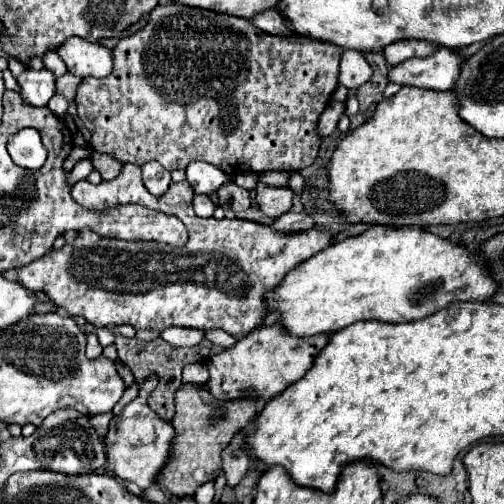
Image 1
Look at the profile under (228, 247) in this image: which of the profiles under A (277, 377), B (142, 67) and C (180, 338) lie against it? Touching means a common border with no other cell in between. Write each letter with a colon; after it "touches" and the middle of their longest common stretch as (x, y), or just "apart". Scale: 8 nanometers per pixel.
A: touches (248, 332)
B: touches (133, 163)
C: touches (184, 327)

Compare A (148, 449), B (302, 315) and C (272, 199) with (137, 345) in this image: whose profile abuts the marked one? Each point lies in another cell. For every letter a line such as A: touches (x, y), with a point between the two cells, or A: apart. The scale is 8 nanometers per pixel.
A: touches (148, 392)
B: apart
C: apart

